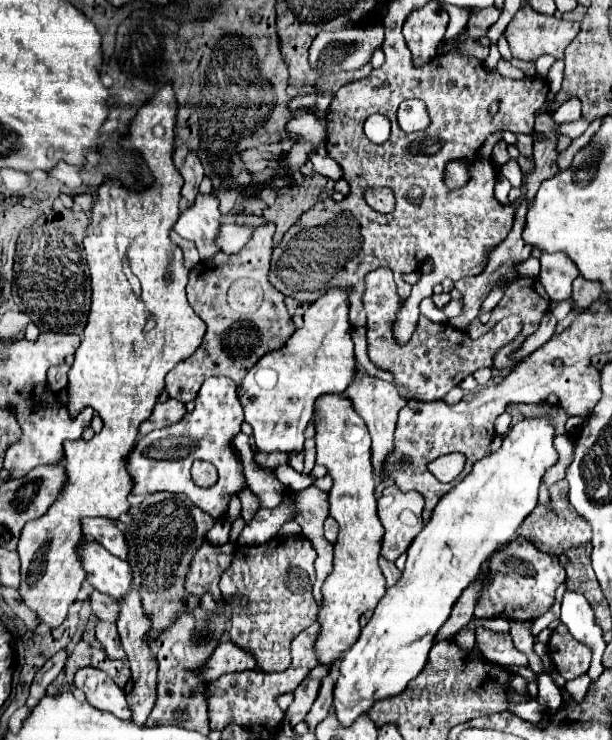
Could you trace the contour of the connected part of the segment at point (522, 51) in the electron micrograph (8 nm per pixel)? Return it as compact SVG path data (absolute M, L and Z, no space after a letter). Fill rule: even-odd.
M522 6L512 22L506 28L506 38L510 44L510 52L518 60L528 60L534 62L542 54L552 54L556 60L564 60L564 50L566 46L578 36L580 24L578 22L568 22L568 20L558 20L556 16L546 16L534 12L530 6Z

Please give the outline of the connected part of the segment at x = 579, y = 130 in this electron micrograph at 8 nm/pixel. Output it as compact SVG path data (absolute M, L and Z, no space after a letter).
M580 118L580 120L576 120L576 122L558 126L558 132L560 132L560 134L566 134L566 136L570 136L570 138L578 138L578 136L582 136L582 134L586 132L586 126L588 126L588 124L590 124L590 122L586 122L584 118Z

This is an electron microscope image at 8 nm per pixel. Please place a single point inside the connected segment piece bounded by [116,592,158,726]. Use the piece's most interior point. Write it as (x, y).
(132, 624)

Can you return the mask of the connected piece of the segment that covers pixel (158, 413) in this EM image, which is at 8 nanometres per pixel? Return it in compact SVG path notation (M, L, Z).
M166 400L164 404L156 404L150 418L142 422L142 430L138 430L138 438L146 436L152 430L158 430L162 426L172 426L182 420L182 414L186 414L186 406L178 400Z

